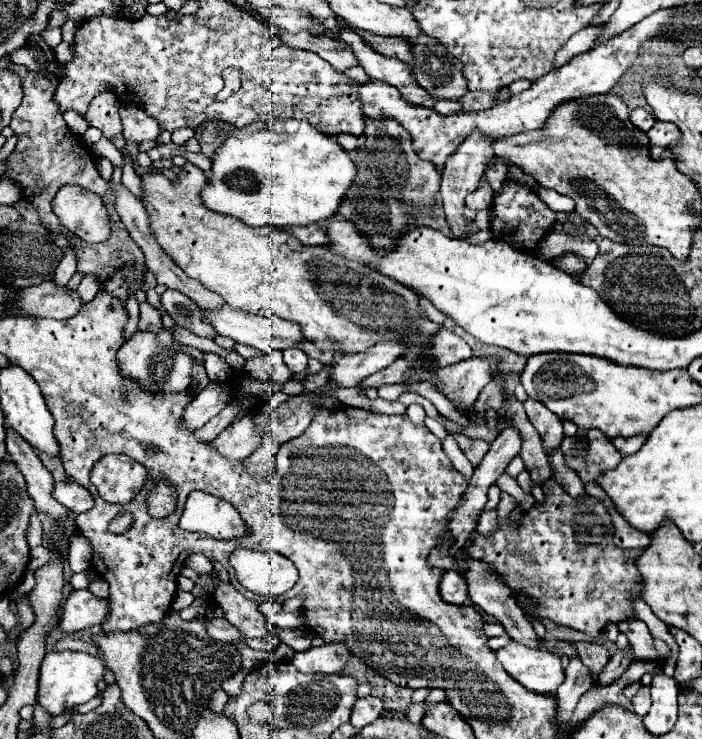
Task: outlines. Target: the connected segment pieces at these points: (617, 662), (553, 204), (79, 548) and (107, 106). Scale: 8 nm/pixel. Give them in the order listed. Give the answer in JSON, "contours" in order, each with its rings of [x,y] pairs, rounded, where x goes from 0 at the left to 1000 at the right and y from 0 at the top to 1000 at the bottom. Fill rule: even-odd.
{"contours":[[[[900,877],[892,880],[892,882],[883,882],[883,880],[880,880],[880,882],[869,890],[869,896],[863,899],[863,904],[852,912],[849,926],[855,926],[855,928],[872,926],[877,917],[883,917],[883,915],[889,912],[889,907],[895,904],[897,896],[900,896]]],[[[801,265],[801,271],[775,271],[775,273],[781,273],[781,281],[786,281],[789,287],[818,287],[815,268]]],[[[108,723],[100,731],[100,750],[97,750],[97,763],[105,774],[120,774],[128,769],[128,755],[131,755],[131,744],[125,731],[117,728],[117,723]]],[[[142,124],[137,127],[137,133],[131,133],[128,146],[120,154],[120,162],[125,165],[125,171],[140,173],[151,187],[160,187],[174,179],[168,146],[171,146],[171,138],[165,127]]]]}

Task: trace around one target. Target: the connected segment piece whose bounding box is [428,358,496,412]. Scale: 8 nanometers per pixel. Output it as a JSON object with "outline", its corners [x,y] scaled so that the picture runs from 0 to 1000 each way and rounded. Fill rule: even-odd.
{"outline":[[[667,484],[638,498],[610,506],[624,530],[630,530],[652,555],[667,558],[684,528],[698,517],[707,501],[707,484]]]}

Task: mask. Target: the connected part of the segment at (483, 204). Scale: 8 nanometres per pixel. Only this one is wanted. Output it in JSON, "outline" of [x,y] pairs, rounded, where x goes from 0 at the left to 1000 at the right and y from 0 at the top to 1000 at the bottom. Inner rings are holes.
{"outline":[[[687,249],[681,257],[667,263],[664,279],[670,284],[695,284],[701,276],[701,268],[704,268],[704,257],[698,254],[698,249]]]}

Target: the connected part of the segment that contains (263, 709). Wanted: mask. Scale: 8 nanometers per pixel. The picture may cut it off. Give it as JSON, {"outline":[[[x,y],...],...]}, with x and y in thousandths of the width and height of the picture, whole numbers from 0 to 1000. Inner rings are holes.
{"outline":[[[365,950],[353,958],[353,972],[359,972],[359,977],[385,977],[387,974],[387,958],[382,958],[379,950]]]}

